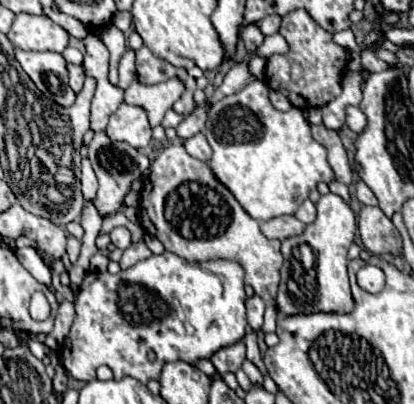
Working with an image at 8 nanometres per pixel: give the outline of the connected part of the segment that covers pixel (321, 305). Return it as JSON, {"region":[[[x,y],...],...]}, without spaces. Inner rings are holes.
{"region":[[[335,193],[323,195],[317,203],[317,219],[311,225],[307,225],[305,233],[283,241],[281,253],[285,257],[285,263],[281,267],[281,283],[275,299],[275,307],[279,309],[281,315],[351,313],[353,297],[347,277],[347,249],[355,241],[355,233],[357,223],[351,207]],[[305,245],[311,253],[311,257],[307,259],[303,257]]]}

